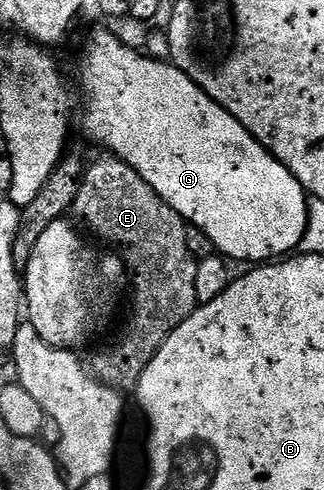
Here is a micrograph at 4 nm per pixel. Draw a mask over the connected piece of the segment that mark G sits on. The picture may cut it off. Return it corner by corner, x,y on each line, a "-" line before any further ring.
98,29
90,37
90,42
86,45
86,54
82,57
82,89
86,92
86,133
98,145
103,145
103,150
118,156
121,161
126,161
128,167
132,167
189,224
196,226
200,231
208,235
208,239
214,244
215,250
221,256
234,261
254,261
250,263
270,263
275,259
285,258
293,254
301,246
302,236
308,223
308,194
300,187
300,183
288,171
288,167
281,165
267,149
256,140
246,128
240,124
227,109
221,109
208,94
204,92
202,86
198,84
193,76
189,77
182,69
177,69
174,63
167,61
157,61
145,52
134,50
130,45
122,45
122,41
114,33
109,33
106,29

